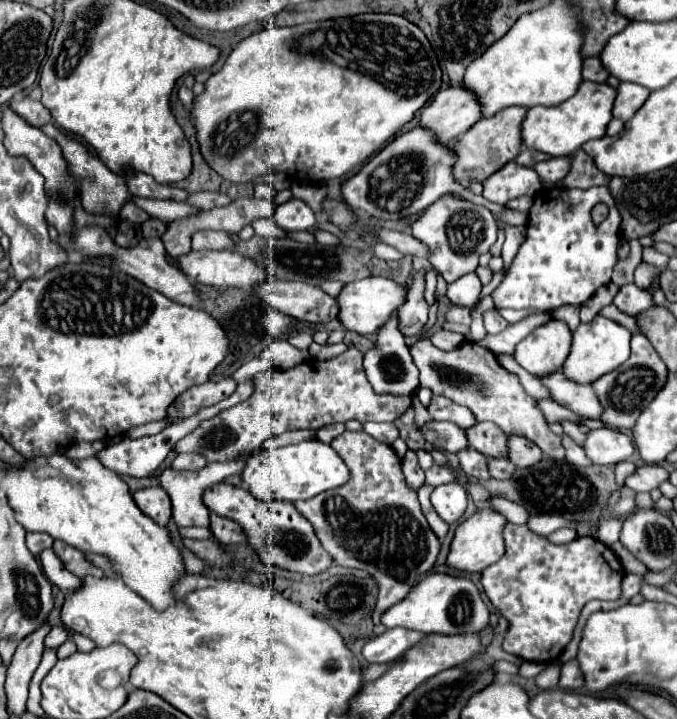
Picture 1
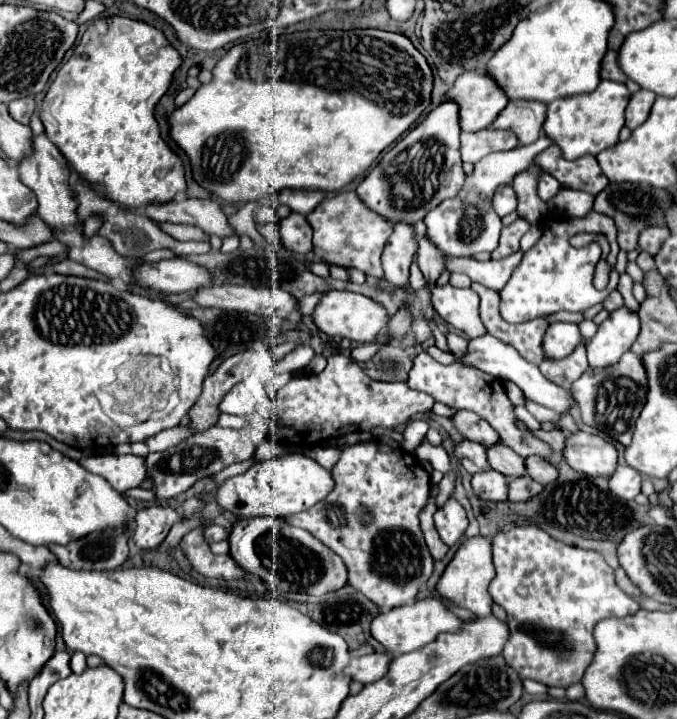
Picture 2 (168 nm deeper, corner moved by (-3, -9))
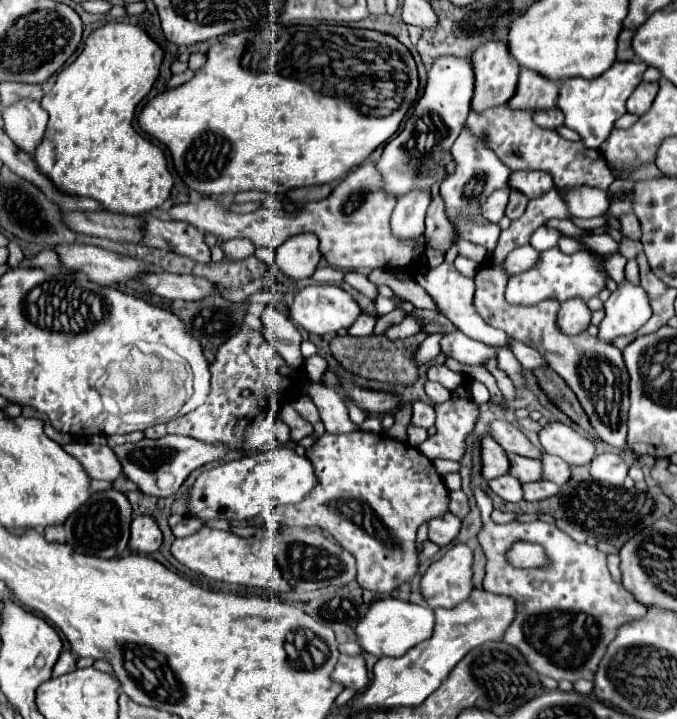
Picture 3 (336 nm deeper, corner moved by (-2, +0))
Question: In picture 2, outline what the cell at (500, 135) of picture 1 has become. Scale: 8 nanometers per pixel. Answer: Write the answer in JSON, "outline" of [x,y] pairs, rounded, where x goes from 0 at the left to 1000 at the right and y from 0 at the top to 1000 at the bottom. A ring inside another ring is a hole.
{"outline":[[[768,140],[750,143],[724,179],[753,179],[765,191],[768,202],[783,202],[801,185],[804,152],[806,146],[771,146]]]}

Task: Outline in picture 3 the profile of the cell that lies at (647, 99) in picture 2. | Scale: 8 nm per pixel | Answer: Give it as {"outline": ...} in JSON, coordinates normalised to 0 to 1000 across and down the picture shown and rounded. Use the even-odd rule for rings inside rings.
{"outline":[[[947,114],[926,139],[926,156],[941,161],[953,159],[970,134],[970,125],[973,125],[973,114]]]}

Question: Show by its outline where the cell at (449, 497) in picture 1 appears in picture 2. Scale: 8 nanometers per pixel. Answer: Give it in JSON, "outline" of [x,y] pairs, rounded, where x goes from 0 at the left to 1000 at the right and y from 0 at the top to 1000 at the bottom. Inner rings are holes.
{"outline":[[[665,691],[656,700],[656,705],[650,705],[641,713],[641,730],[644,730],[653,752],[659,758],[671,758],[691,733],[691,719],[688,719],[685,705],[671,691]]]}

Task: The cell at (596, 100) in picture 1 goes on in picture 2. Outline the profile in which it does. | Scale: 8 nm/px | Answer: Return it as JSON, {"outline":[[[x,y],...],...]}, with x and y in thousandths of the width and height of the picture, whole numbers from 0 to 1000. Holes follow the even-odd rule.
{"outline":[[[886,113],[880,127],[866,129],[863,135],[839,135],[839,140],[815,140],[815,146],[809,146],[806,168],[801,174],[804,188],[830,207],[833,221],[845,224],[860,216],[883,216],[886,210],[913,199],[913,185],[922,177],[922,152],[928,146],[928,138],[931,127],[925,124],[925,118],[910,118],[907,113]]]}

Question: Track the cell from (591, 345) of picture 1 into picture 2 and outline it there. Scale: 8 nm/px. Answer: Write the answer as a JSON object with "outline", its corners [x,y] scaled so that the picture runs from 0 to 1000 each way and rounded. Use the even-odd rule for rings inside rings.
{"outline":[[[925,427],[904,433],[901,441],[883,455],[880,466],[869,474],[871,513],[895,513],[910,508],[934,483],[942,460],[945,446],[939,435],[931,435]]]}

